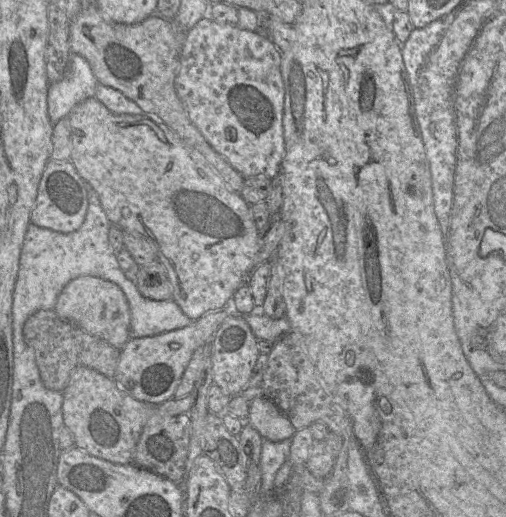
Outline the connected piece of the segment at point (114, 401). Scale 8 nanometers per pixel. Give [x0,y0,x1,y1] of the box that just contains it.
[63,367,192,464]

